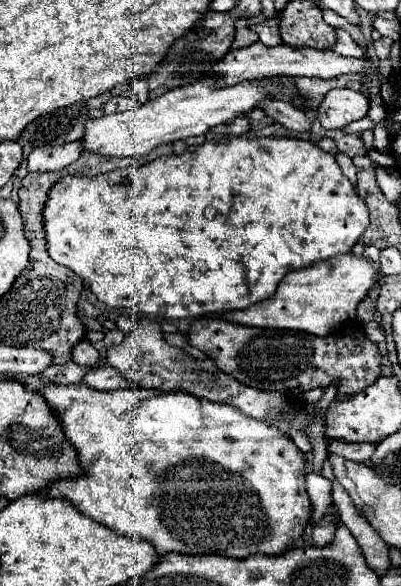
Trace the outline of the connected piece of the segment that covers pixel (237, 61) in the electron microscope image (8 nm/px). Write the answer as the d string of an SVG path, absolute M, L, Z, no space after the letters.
M253 43L249 47L231 51L221 59L221 65L213 69L213 73L229 73L233 81L245 81L245 77L265 77L265 73L281 73L291 77L319 77L319 79L333 79L341 77L345 73L361 73L365 71L367 59L363 57L343 57L335 51L317 51L317 49L297 49L289 45L277 45L277 47L265 47L263 43Z

